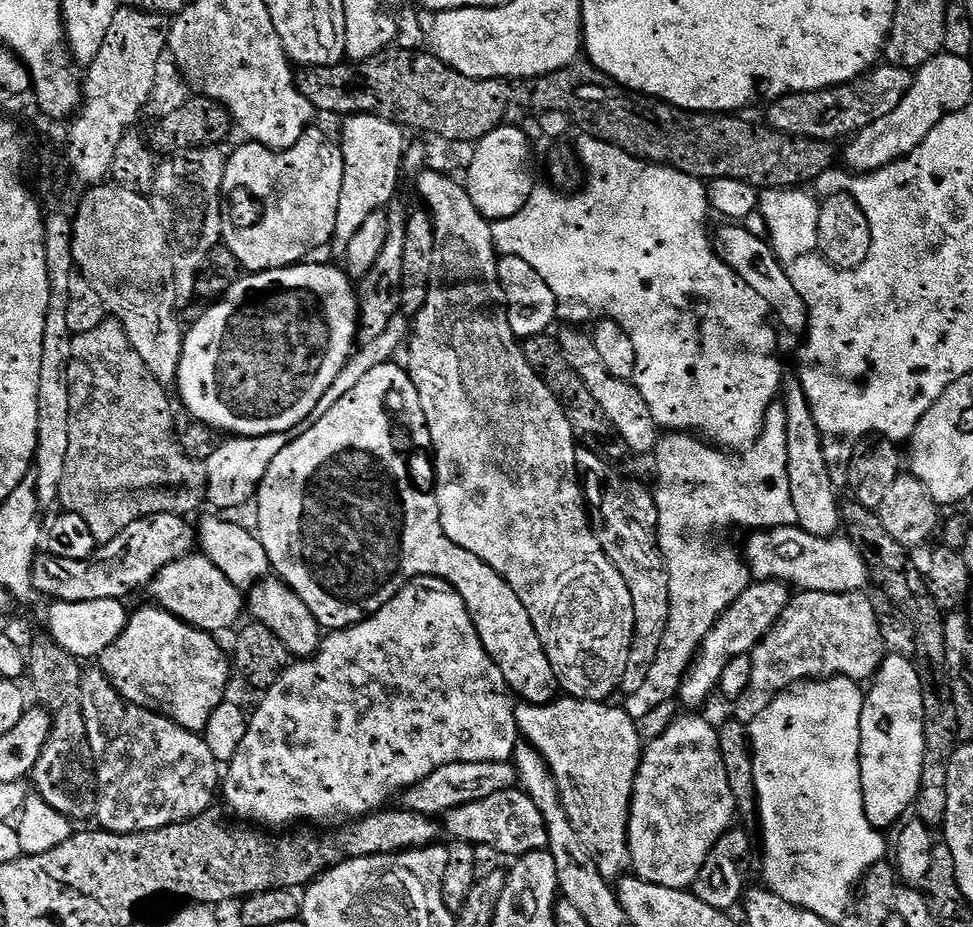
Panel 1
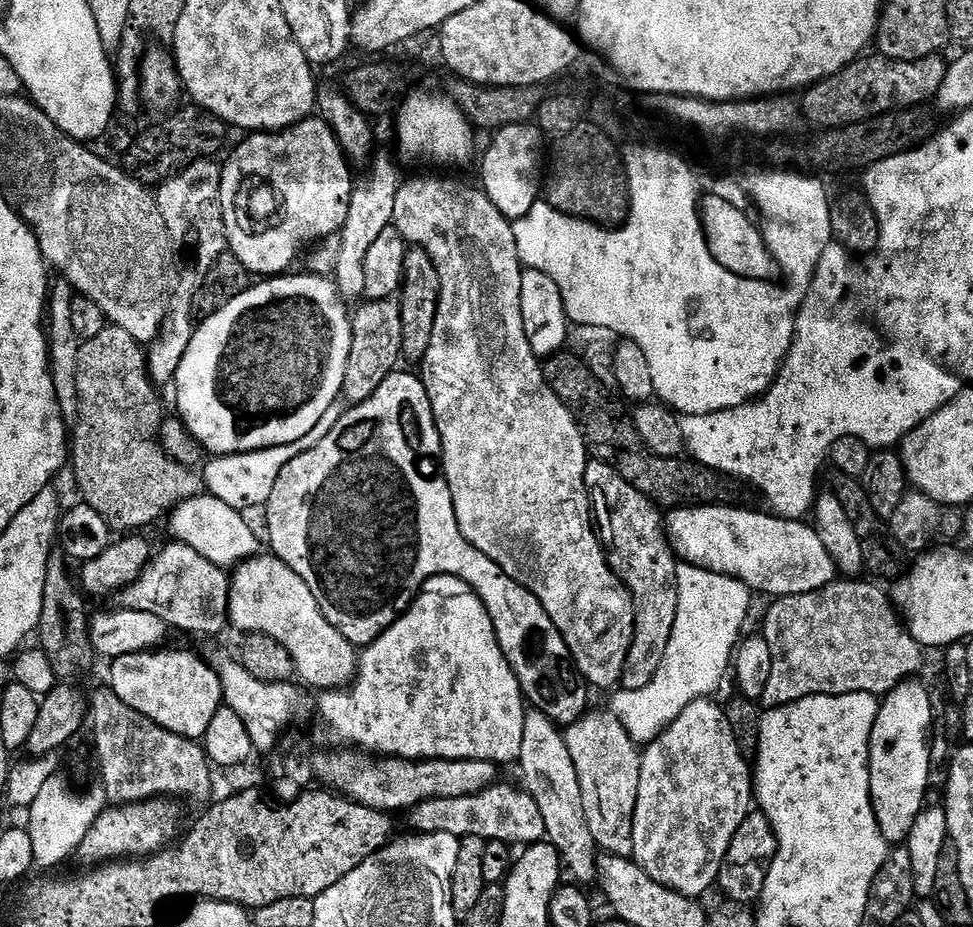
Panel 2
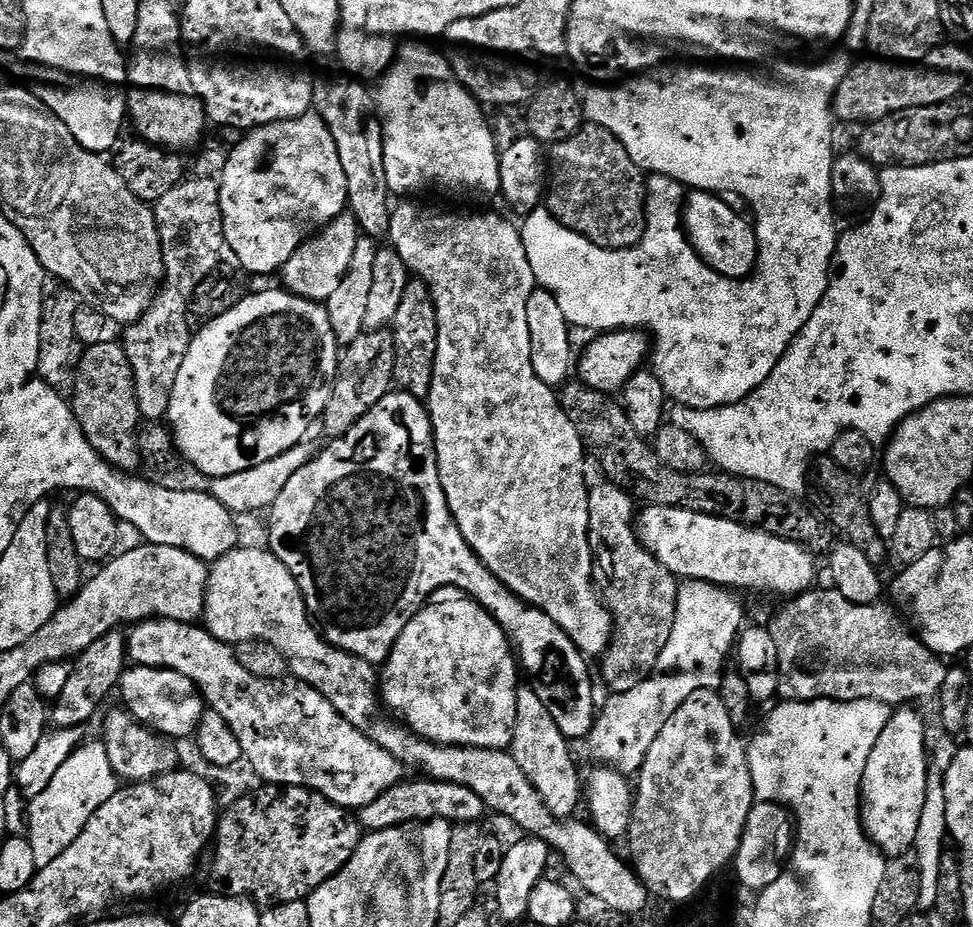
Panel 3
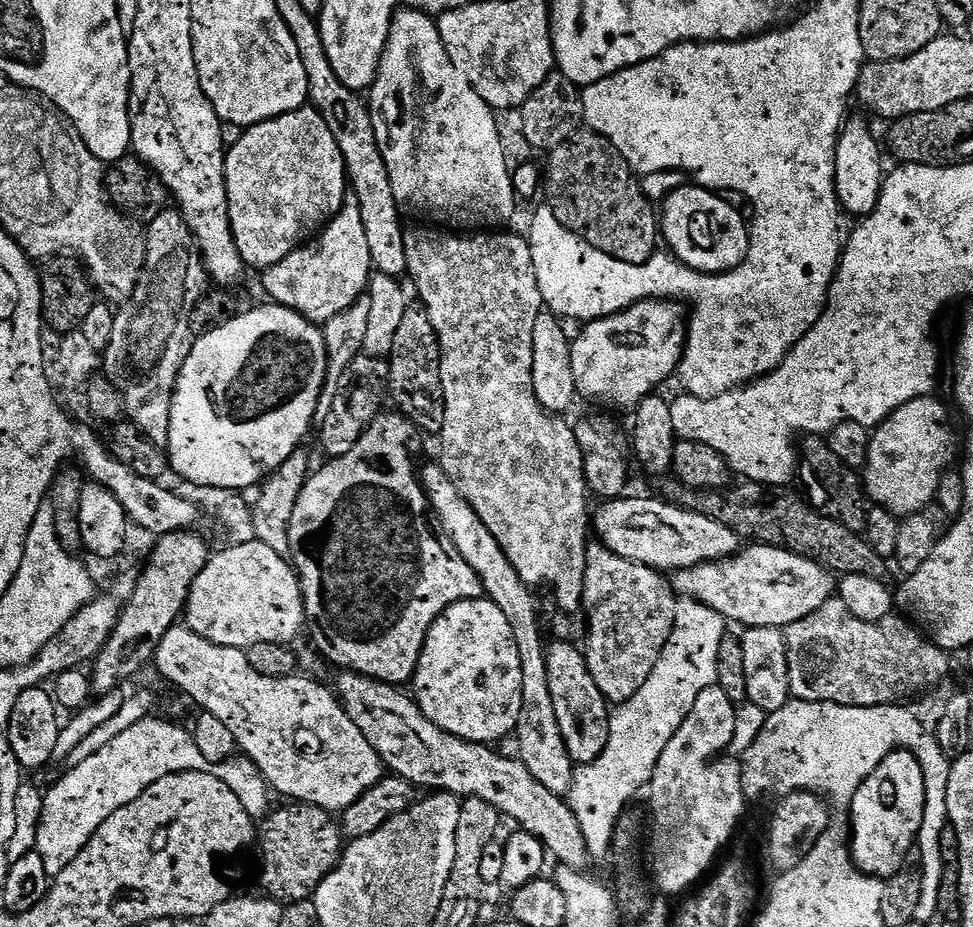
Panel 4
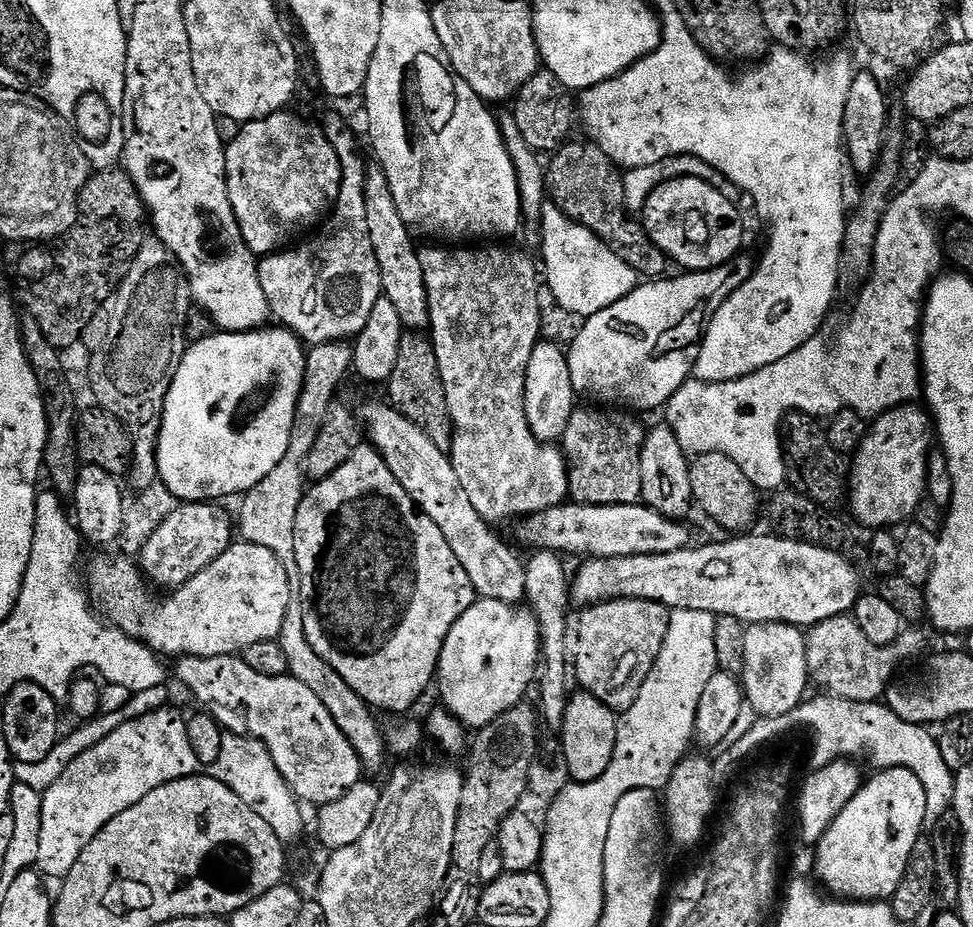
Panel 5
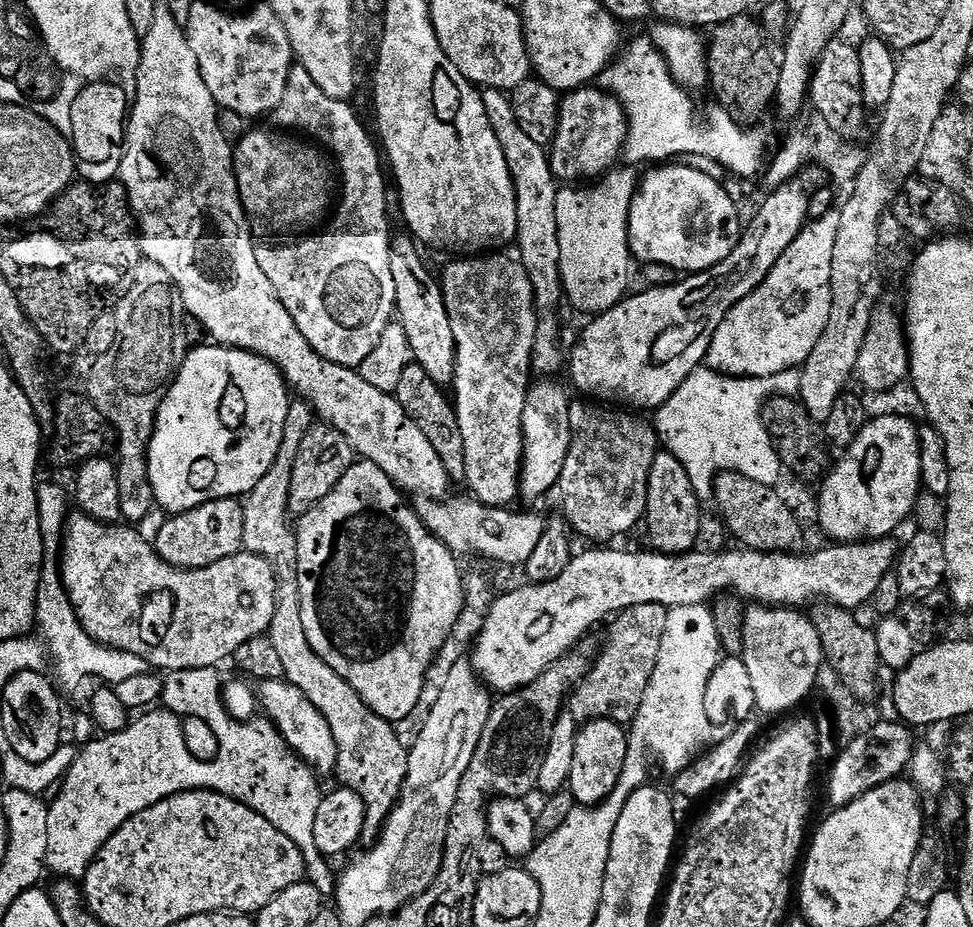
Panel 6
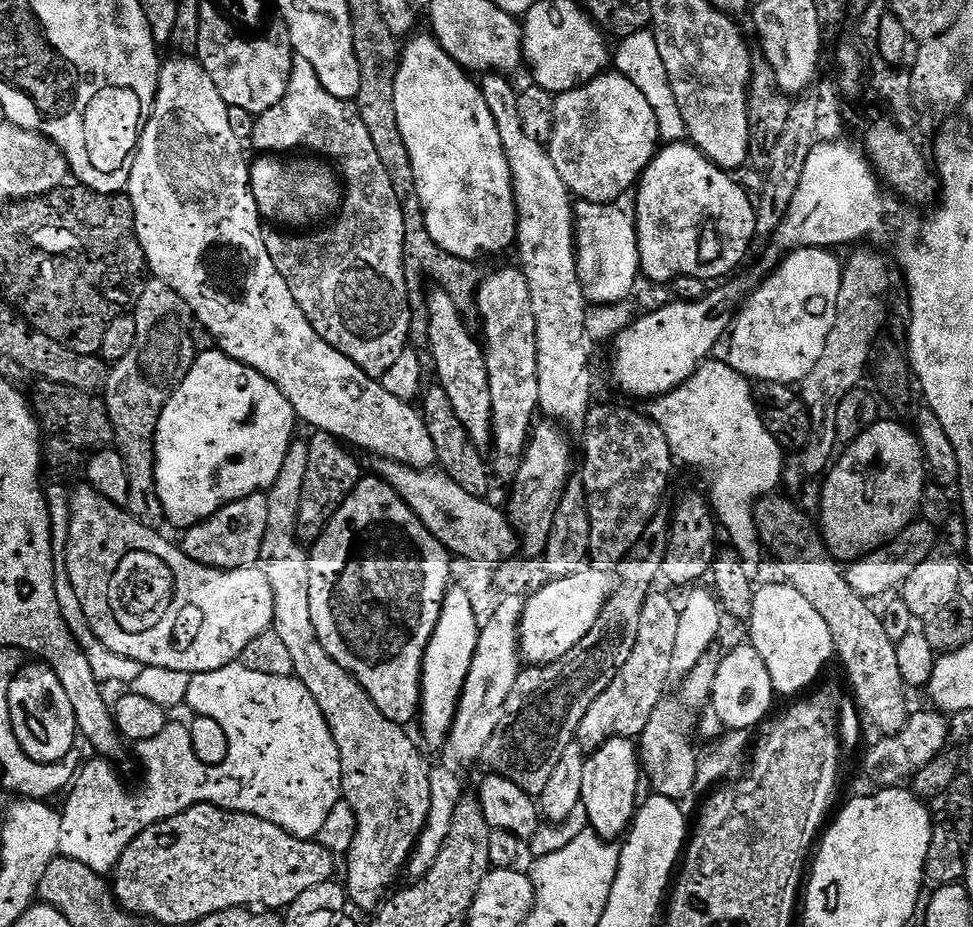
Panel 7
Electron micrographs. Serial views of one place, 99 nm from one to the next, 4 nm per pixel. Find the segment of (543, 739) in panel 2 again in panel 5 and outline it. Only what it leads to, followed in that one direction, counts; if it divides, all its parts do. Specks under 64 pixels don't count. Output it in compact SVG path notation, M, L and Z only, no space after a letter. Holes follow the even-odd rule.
M388 402L366 405L362 424L372 447L384 455L384 461L417 508L431 518L446 542L450 542L450 550L462 562L462 570L466 570L477 597L519 605L526 597L525 561L519 560L515 550L492 529L495 527L474 510L466 490L462 490L462 482L458 482L458 474L454 474L451 455L440 450L415 421L404 417Z

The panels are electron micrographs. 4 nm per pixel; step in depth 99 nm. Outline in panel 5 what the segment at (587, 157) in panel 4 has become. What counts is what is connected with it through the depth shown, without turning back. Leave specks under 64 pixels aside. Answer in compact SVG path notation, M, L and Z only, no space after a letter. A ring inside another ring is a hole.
M569 142L553 155L547 171L548 194L567 216L595 234L639 277L661 279L667 275L670 261L654 246L643 223L626 207L624 174L612 159L591 142Z

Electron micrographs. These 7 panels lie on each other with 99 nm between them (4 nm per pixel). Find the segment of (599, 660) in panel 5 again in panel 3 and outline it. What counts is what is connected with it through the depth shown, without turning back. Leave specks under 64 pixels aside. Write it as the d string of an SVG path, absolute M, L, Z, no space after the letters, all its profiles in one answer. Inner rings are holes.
M603 482L591 489L588 494L588 509L590 510L590 526L588 541L594 557L594 572L598 577L598 588L602 599L612 612L612 643L602 657L600 672L604 675L604 684L609 693L629 692L642 681L648 679L656 671L656 663L662 654L666 642L670 642L670 630L674 630L674 614L677 611L677 601L682 593L677 577L672 575L666 566L654 558L641 542L638 535L638 504L623 488L611 482Z

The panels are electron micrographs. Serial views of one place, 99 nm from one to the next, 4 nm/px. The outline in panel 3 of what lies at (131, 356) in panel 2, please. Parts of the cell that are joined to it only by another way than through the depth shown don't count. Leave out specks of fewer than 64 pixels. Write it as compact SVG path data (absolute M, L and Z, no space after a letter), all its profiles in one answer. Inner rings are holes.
M106 342L102 346L85 347L75 369L74 387L70 394L72 413L82 426L90 446L94 446L107 464L113 464L121 472L135 473L142 464L138 443L142 417L134 374L123 343Z

